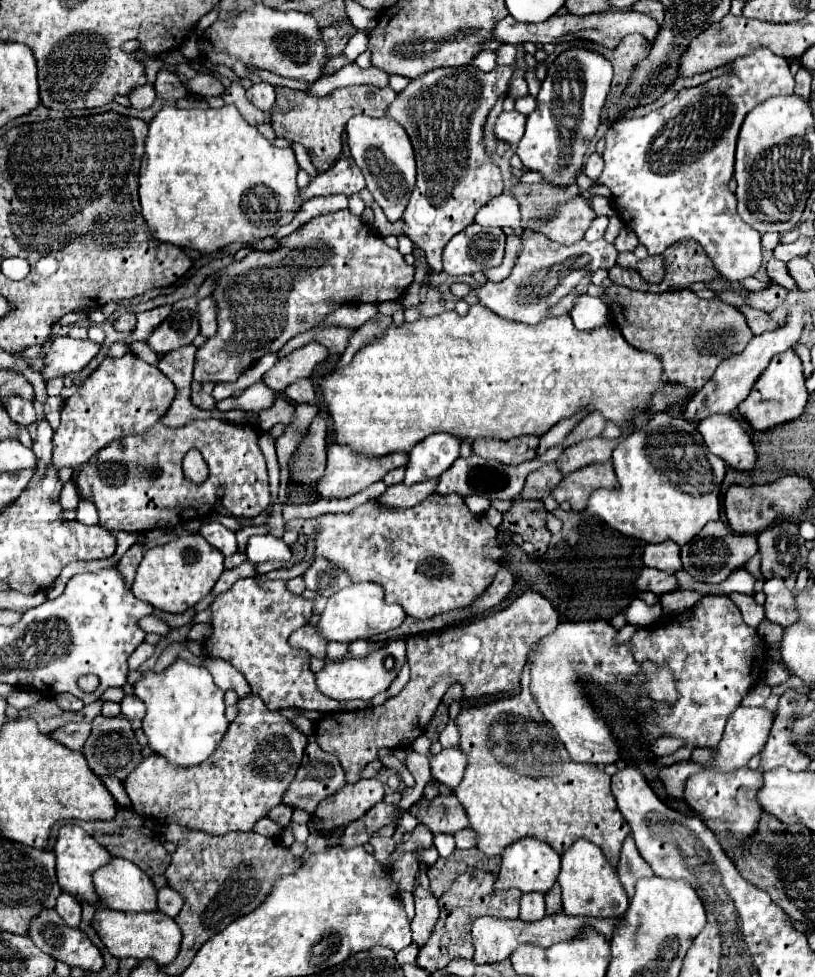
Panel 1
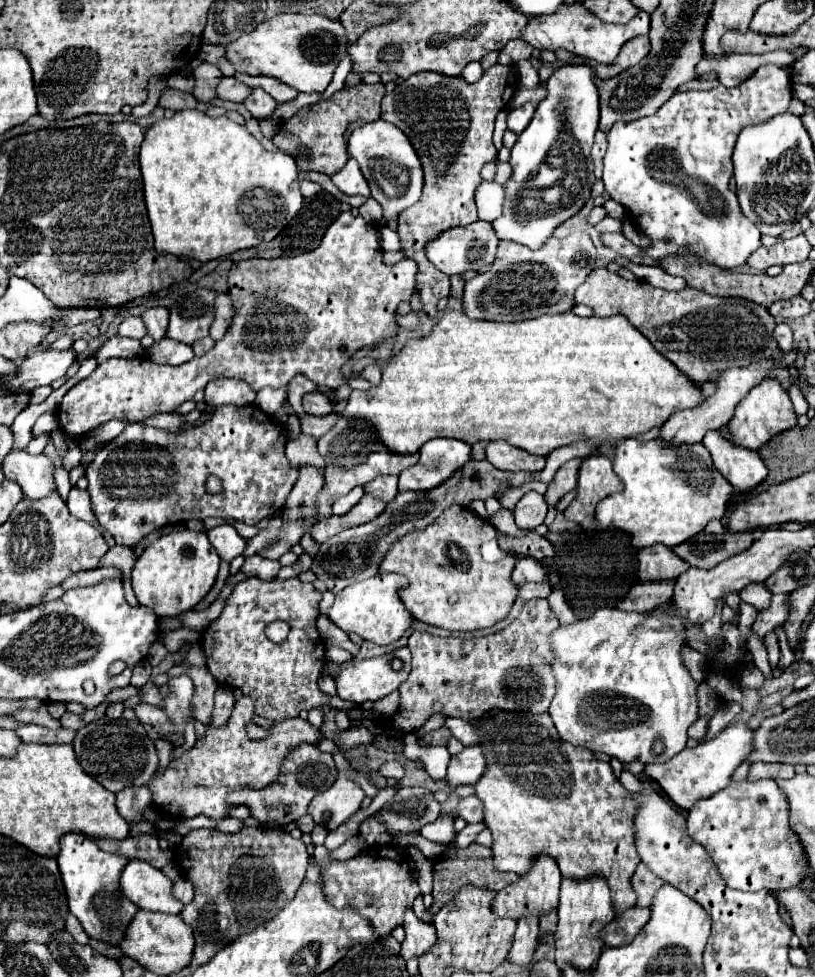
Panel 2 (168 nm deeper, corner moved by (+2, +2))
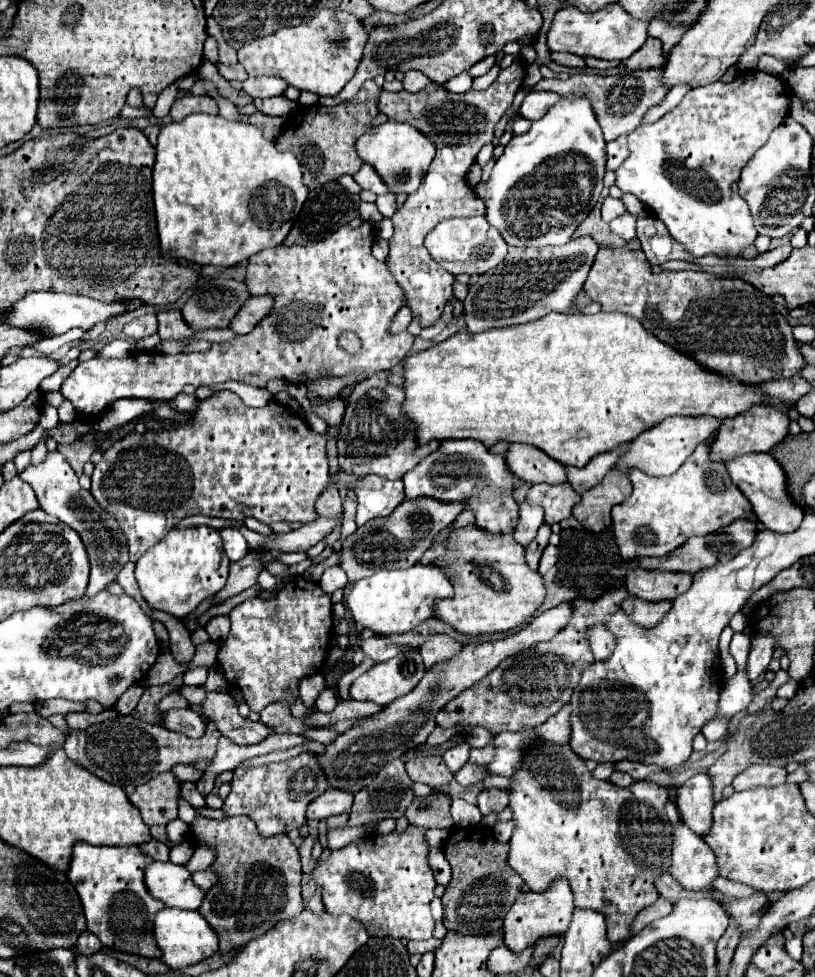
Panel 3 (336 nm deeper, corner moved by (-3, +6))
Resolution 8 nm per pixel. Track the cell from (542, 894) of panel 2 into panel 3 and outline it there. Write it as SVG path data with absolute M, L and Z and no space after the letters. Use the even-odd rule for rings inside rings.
M556 877L546 891L540 893L528 891L526 895L520 895L516 903L512 903L512 907L504 917L504 943L512 951L522 951L528 945L532 945L538 937L562 935L572 919L572 911L574 911L574 899L570 885L564 877Z

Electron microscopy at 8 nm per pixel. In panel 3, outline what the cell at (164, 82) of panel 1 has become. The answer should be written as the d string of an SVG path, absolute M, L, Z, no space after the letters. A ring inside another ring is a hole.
M184 95L184 97L176 99L170 109L170 117L174 121L182 121L186 115L192 115L192 113L218 113L218 105L208 95L204 95L204 97Z

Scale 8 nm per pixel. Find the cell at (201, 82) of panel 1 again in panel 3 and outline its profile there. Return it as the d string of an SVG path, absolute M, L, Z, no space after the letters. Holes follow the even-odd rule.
M248 77L242 83L242 91L246 91L250 97L274 97L282 95L282 91L288 85L278 77Z

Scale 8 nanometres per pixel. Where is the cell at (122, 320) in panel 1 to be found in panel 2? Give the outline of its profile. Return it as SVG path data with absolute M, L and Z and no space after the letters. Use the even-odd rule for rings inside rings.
M127 317L119 325L119 335L121 337L131 337L131 339L141 339L147 335L147 327L141 317Z

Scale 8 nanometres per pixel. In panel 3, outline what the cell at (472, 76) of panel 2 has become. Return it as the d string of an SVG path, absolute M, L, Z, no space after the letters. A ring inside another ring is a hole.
M464 71L464 73L460 73L458 77L454 77L452 81L448 81L444 87L448 89L448 91L454 91L454 93L464 93L464 91L468 91L470 87L472 87L472 77L470 77L470 73L468 71Z

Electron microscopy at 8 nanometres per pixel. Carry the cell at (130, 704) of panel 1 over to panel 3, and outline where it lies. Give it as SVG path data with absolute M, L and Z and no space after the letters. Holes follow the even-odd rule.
M170 709L162 713L162 727L168 731L178 731L188 737L202 737L206 725L202 723L200 715L192 709Z

